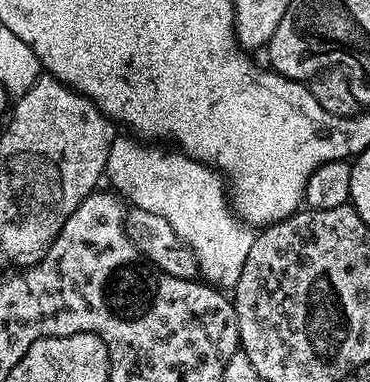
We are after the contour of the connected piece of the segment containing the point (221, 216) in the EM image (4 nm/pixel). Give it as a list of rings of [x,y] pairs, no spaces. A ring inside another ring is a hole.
[[[130,136],[115,138],[104,169],[107,181],[108,178],[112,181],[111,189],[135,209],[162,216],[192,249],[199,277],[205,283],[217,288],[234,288],[238,276],[242,276],[242,264],[250,256],[250,244],[256,239],[253,227],[236,217],[225,179],[213,167],[179,149],[159,150],[156,146],[159,145],[145,144]]]

